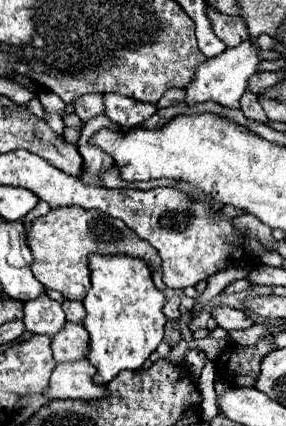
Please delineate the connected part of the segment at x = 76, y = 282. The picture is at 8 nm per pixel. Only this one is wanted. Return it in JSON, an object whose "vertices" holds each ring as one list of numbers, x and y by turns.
{"vertices":[[64,206,50,210,42,218,34,218,30,222,30,230,26,232,28,248,32,250,32,274,50,290,58,290,66,300,84,300,90,290,88,284,88,254,126,254,134,258,142,258,148,262,152,270,160,266,158,252,138,238,122,220,112,218,100,210,82,210,78,206]]}

